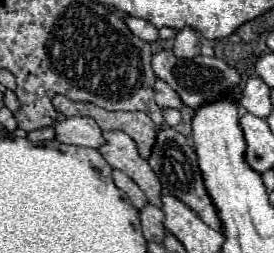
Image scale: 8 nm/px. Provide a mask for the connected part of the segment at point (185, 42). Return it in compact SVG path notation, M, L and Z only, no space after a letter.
M186 26L182 28L176 38L174 38L174 54L178 54L180 58L194 58L200 54L200 40L196 36L196 32Z

